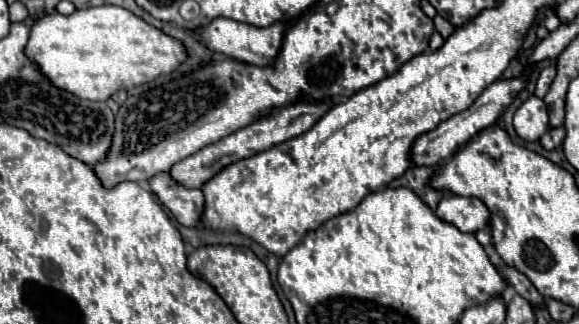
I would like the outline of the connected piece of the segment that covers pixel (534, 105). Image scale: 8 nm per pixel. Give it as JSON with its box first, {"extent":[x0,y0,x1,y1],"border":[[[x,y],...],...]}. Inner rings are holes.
{"extent":[514,95,550,141],"border":[[[532,95],[514,113],[514,129],[524,141],[538,141],[550,127],[548,105],[544,99]]]}

